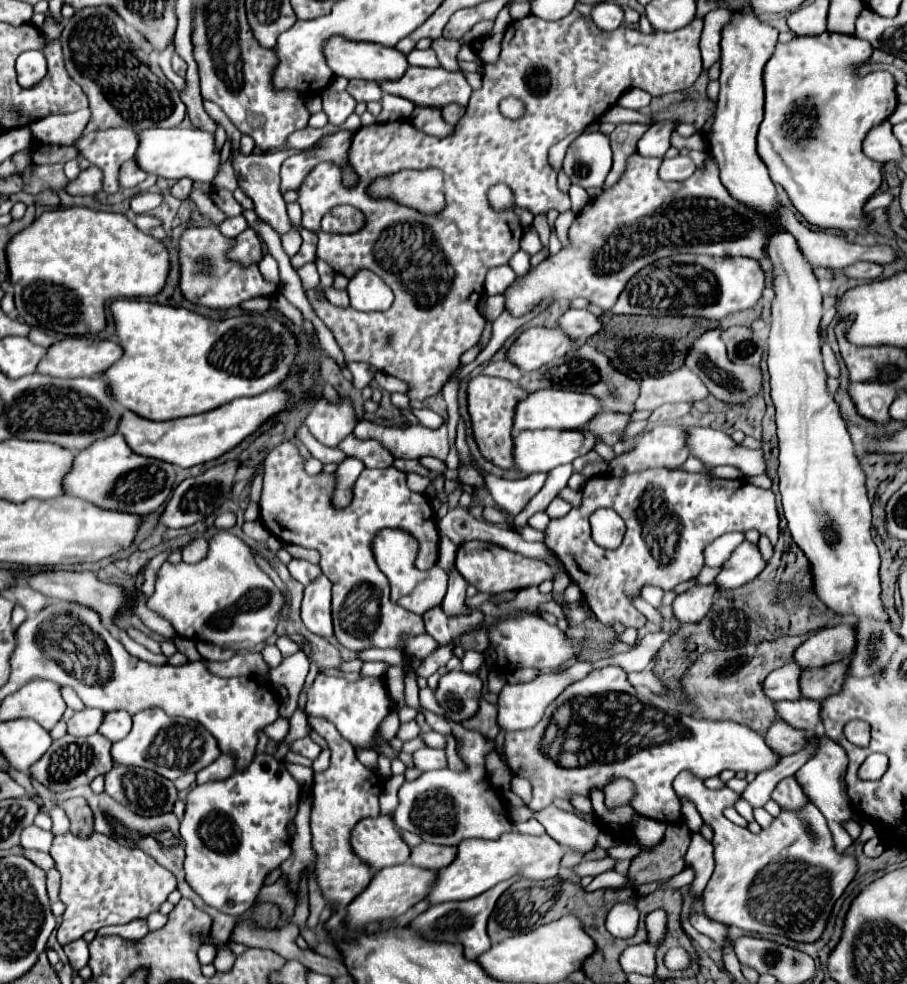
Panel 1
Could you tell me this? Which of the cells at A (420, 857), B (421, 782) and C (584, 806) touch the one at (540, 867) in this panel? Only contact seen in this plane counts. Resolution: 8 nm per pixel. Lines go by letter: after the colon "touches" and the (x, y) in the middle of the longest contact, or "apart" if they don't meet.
A: touches (452, 861)
B: touches (480, 838)
C: apart

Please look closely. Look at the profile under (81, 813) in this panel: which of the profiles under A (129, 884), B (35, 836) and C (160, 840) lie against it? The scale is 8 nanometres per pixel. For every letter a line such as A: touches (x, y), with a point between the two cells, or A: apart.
A: touches (80, 834)
B: apart
C: touches (89, 808)

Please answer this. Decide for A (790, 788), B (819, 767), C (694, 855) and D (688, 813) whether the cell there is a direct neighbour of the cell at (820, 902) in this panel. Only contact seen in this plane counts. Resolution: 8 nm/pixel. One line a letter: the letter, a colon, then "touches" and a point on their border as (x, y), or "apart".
A: touches (794, 812)
B: touches (828, 827)
C: touches (714, 866)
D: touches (695, 807)

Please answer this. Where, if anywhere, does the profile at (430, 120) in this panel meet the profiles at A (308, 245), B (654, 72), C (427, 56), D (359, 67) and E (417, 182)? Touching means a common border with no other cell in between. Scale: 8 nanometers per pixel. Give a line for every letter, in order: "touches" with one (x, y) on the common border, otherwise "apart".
A: apart
B: touches (428, 133)
C: apart
D: apart
E: apart

